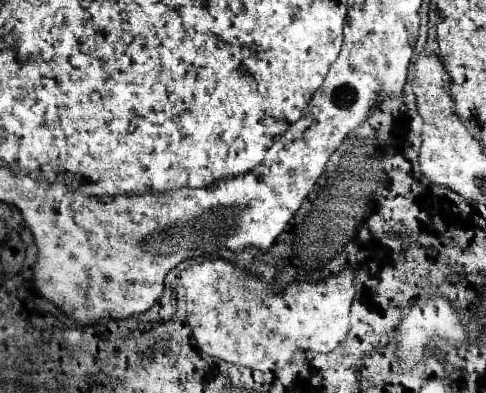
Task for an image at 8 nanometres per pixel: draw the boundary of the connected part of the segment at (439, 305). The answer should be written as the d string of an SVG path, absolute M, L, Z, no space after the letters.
M420 296L412 302L412 306L402 308L402 314L404 314L404 320L402 320L400 330L398 330L398 340L400 340L398 356L408 364L420 364L422 362L424 348L426 348L430 338L438 336L438 338L454 342L454 344L466 344L466 332L460 326L460 320L456 316L454 308L450 306L448 298L442 298L442 296L424 298L424 296Z

